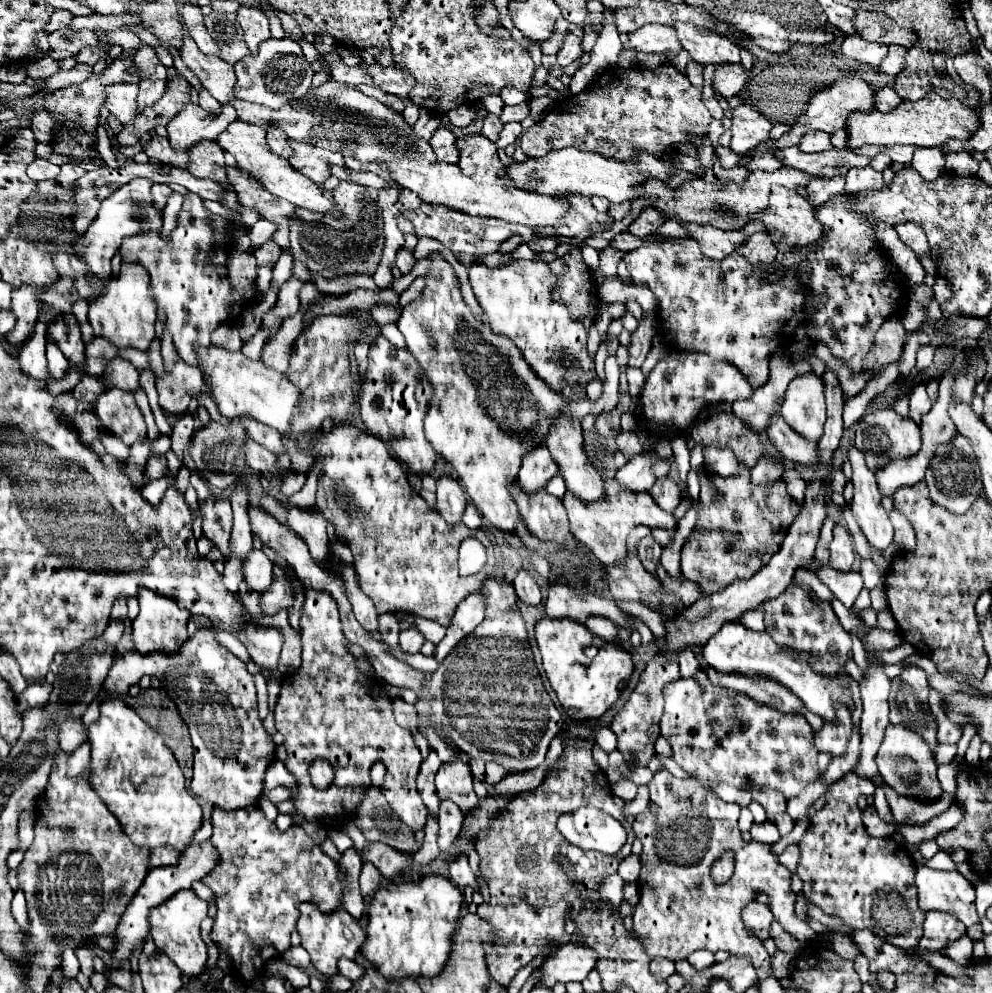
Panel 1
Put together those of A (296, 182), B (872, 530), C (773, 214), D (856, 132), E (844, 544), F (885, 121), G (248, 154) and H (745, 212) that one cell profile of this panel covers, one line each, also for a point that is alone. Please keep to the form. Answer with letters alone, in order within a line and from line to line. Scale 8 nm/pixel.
A G
B
C
D F
E
H

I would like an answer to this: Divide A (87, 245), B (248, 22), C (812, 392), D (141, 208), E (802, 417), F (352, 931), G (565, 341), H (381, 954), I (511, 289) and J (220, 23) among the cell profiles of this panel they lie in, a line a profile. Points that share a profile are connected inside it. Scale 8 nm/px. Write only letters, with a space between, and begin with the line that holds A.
A D
B
C E
F
G I
H
J

